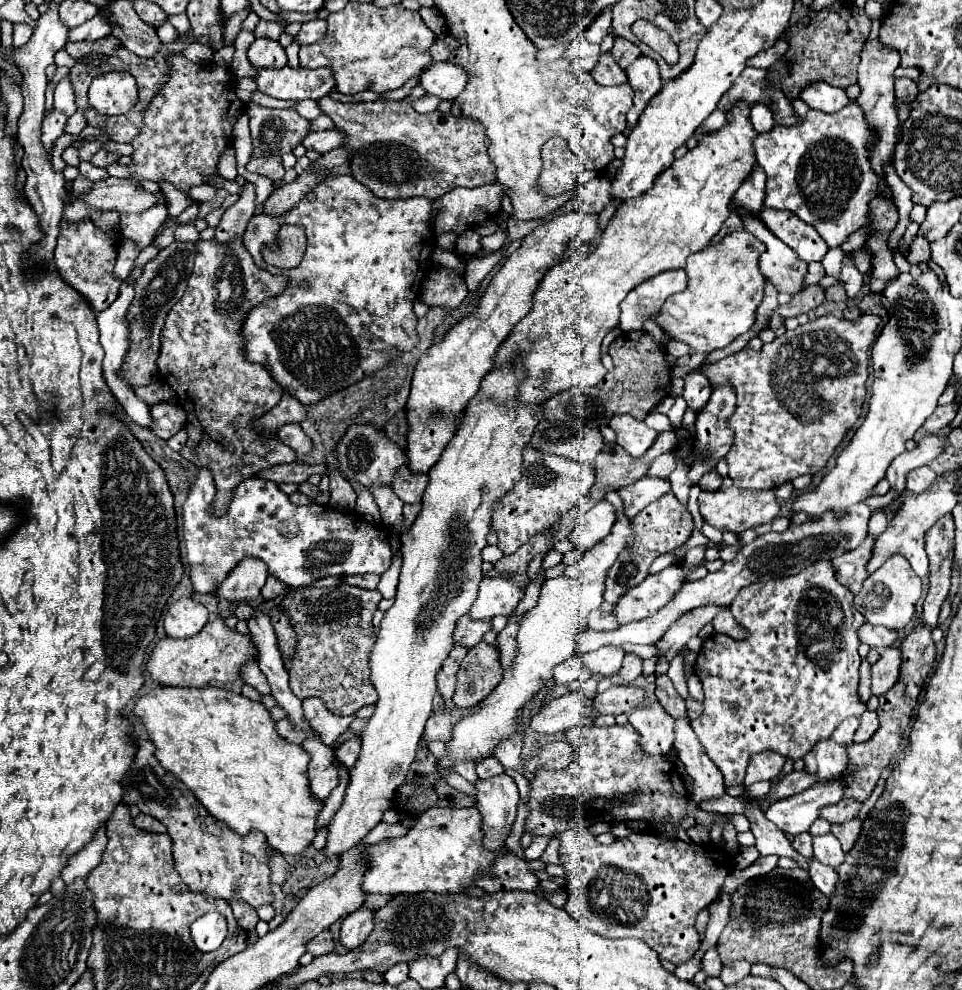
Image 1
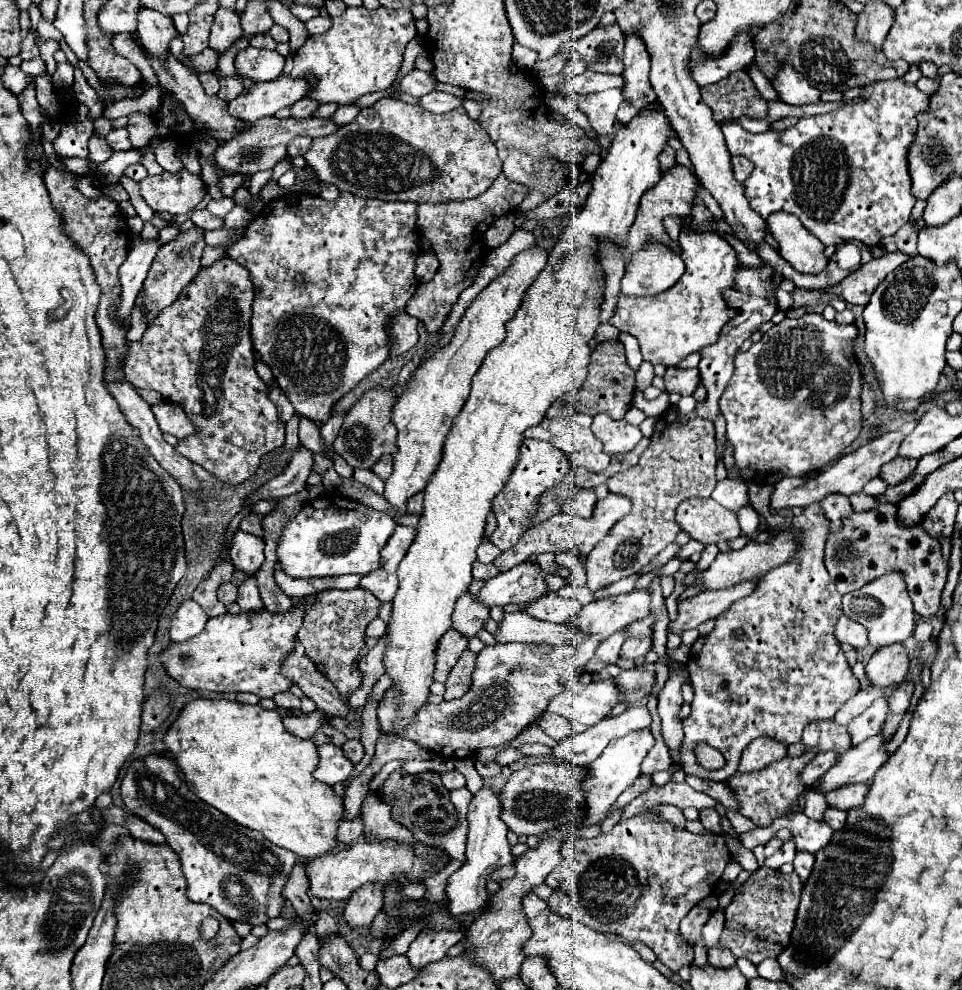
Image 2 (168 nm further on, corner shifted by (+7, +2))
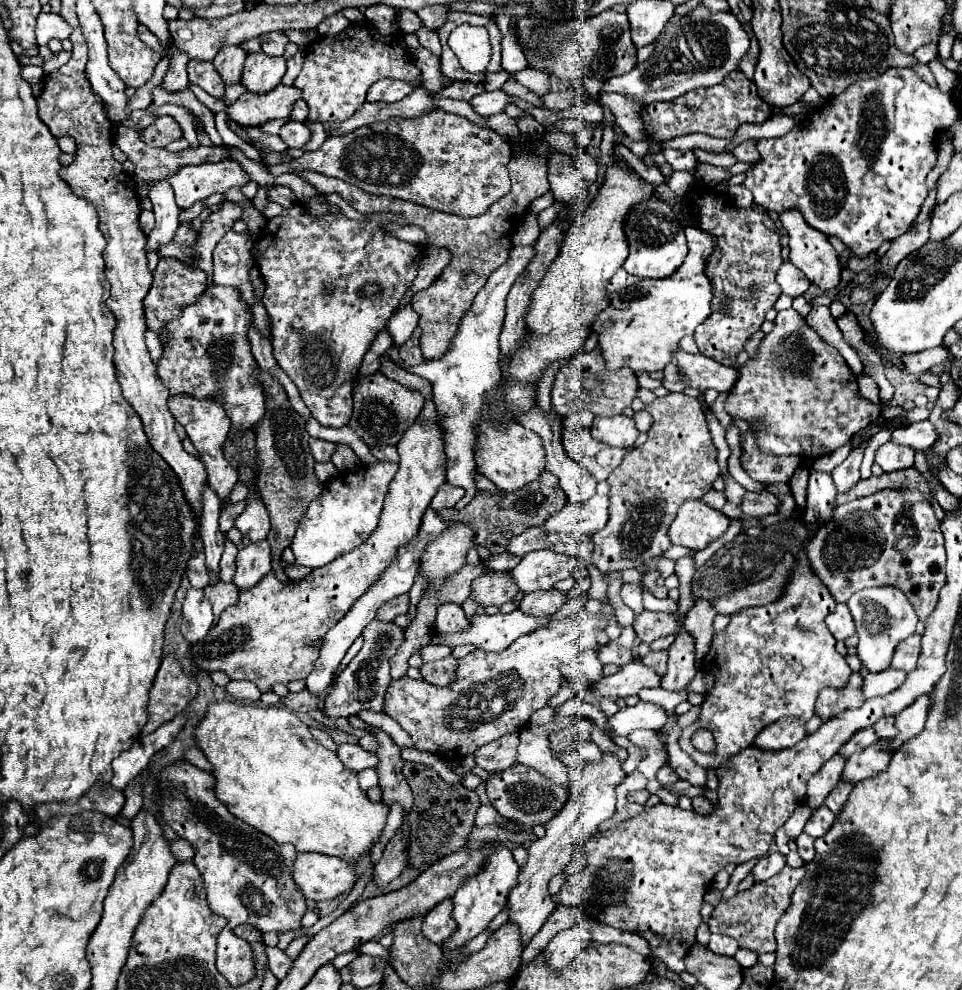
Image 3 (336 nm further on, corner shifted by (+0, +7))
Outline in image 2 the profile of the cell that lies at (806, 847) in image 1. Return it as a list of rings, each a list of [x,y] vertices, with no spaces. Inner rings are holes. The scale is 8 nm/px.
[[[790,837],[790,841],[784,841],[784,845],[764,861],[764,865],[772,867],[772,869],[778,869],[780,865],[784,863],[792,863],[796,857],[796,845],[794,845],[794,837]]]

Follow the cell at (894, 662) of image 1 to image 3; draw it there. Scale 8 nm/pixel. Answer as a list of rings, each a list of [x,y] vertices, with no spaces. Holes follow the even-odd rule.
[[[911,634],[909,638],[901,640],[897,650],[895,650],[891,668],[899,668],[899,670],[905,670],[905,672],[911,672],[917,666],[919,650],[921,650],[921,636],[919,634]]]

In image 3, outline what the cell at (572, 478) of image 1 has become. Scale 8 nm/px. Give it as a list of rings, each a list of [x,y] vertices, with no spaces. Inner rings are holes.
[[[487,422],[479,426],[479,438],[475,444],[475,462],[477,472],[487,476],[497,488],[505,492],[513,492],[527,482],[537,480],[537,476],[545,470],[543,444],[539,436],[517,422]]]

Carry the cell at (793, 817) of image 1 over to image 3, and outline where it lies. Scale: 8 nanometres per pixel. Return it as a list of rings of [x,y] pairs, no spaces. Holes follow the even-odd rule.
[[[923,694],[911,706],[907,706],[903,712],[897,714],[895,726],[899,728],[899,736],[895,736],[895,740],[891,740],[891,744],[895,744],[895,748],[899,748],[911,736],[915,736],[923,730],[929,708],[931,708],[931,696]]]

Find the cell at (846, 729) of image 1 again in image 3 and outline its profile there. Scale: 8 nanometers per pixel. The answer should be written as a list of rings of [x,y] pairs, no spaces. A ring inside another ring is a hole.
[[[887,668],[885,672],[879,672],[875,676],[865,676],[863,694],[865,694],[865,698],[889,694],[889,692],[897,690],[905,678],[907,678],[907,674],[903,670],[895,670],[895,668]]]

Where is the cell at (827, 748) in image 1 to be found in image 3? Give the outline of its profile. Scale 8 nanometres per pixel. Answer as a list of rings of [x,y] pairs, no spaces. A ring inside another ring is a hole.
[[[853,672],[843,688],[823,688],[819,692],[819,698],[815,704],[815,714],[825,722],[831,716],[835,716],[847,708],[859,708],[863,702],[865,702],[863,676],[859,672]]]

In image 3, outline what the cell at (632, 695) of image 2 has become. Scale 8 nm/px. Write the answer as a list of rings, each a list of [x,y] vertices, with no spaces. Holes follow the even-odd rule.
[[[651,650],[651,652],[643,658],[643,662],[645,662],[647,666],[659,670],[661,676],[663,676],[663,672],[667,670],[667,650]]]

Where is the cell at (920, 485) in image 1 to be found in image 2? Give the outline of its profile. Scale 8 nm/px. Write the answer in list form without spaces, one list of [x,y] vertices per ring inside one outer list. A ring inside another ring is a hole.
[[[896,457],[894,461],[890,461],[888,465],[884,465],[880,477],[888,483],[888,485],[900,485],[904,483],[910,475],[914,475],[918,461],[908,461],[902,457]]]

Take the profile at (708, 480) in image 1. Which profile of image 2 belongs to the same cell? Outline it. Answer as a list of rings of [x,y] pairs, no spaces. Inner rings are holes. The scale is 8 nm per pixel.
[[[670,405],[668,411],[664,411],[658,419],[652,443],[642,453],[638,465],[628,471],[616,473],[608,481],[608,489],[612,493],[632,497],[632,513],[620,519],[610,529],[610,533],[590,551],[586,561],[588,589],[606,589],[616,581],[638,573],[662,549],[666,549],[666,545],[670,545],[682,531],[674,519],[676,507],[688,495],[710,495],[714,491],[716,463],[718,457],[714,443],[714,423],[702,421],[702,417],[696,417],[694,411],[682,415],[678,407]]]

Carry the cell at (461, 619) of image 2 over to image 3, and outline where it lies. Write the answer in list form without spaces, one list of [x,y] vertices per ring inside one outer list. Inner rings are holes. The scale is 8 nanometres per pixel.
[[[487,572],[475,578],[471,596],[475,596],[481,606],[503,606],[505,602],[511,602],[517,592],[519,588],[513,582],[511,572]]]

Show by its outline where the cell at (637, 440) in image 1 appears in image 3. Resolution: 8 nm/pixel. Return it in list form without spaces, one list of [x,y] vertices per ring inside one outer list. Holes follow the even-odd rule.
[[[619,414],[619,416],[611,416],[611,418],[595,416],[593,426],[591,426],[591,436],[609,446],[627,448],[627,446],[635,444],[639,432],[635,428],[633,418]]]

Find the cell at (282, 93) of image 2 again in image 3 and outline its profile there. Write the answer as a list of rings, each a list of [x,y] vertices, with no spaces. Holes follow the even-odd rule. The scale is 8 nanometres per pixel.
[[[279,84],[267,96],[251,96],[245,92],[233,106],[227,108],[227,114],[239,126],[253,128],[265,124],[267,120],[289,118],[295,100],[299,100],[299,90],[295,86]]]

